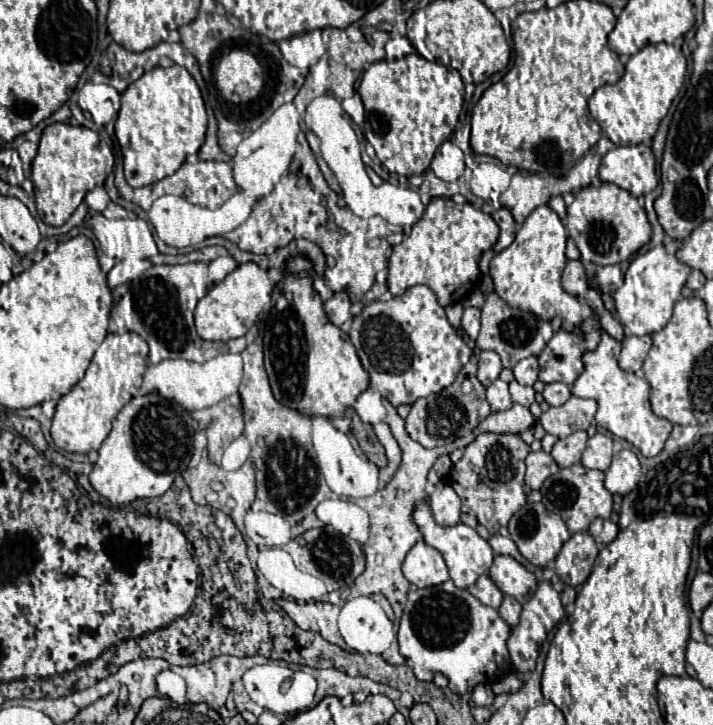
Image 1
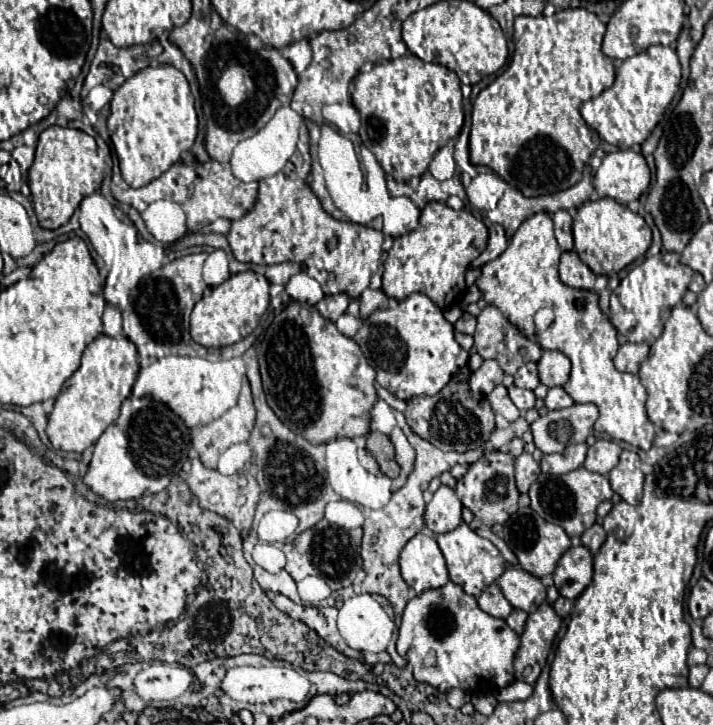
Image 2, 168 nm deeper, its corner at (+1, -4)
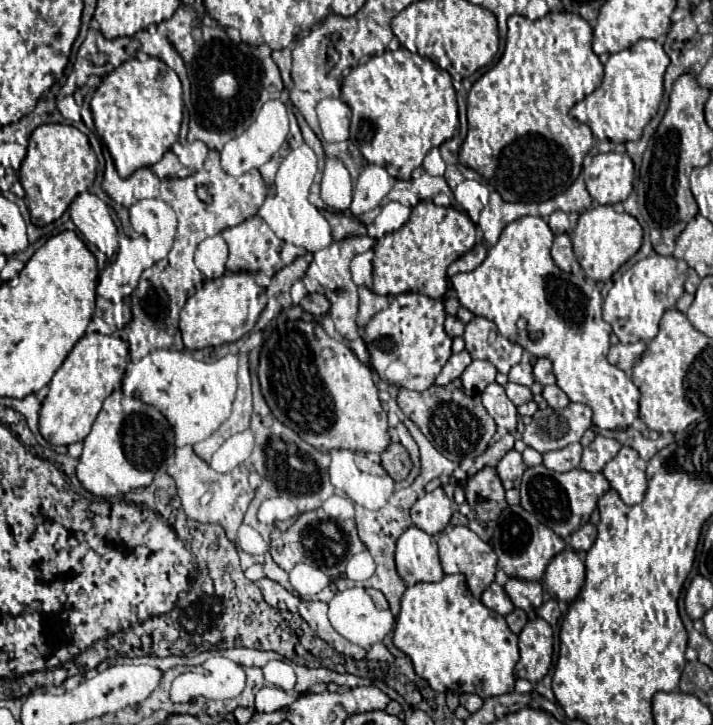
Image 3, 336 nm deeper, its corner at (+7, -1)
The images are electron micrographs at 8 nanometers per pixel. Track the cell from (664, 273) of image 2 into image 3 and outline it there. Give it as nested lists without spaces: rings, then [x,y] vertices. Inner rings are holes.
[[[651,253],[615,281],[603,301],[603,319],[613,327],[613,333],[621,343],[649,343],[657,335],[663,313],[667,309],[673,309],[677,299],[685,293],[683,285],[687,279],[687,269],[687,263],[681,259]]]

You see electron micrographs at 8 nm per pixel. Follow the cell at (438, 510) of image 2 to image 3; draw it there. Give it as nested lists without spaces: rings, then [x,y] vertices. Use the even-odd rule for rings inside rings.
[[[441,487],[431,493],[419,497],[411,507],[413,523],[429,535],[441,533],[451,519],[451,499],[445,495]]]

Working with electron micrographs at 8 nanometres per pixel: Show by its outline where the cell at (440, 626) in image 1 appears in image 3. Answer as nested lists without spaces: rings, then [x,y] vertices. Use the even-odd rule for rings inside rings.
[[[461,573],[445,575],[439,583],[419,583],[419,585],[407,587],[401,601],[401,613],[397,617],[393,641],[395,641],[395,647],[399,647],[405,655],[411,657],[415,673],[423,677],[435,691],[441,691],[441,693],[453,691],[457,695],[475,693],[483,699],[513,691],[513,685],[515,685],[513,669],[515,669],[515,663],[519,661],[517,635],[511,633],[503,615],[487,609],[477,597],[471,595],[471,591],[467,589],[465,577]]]

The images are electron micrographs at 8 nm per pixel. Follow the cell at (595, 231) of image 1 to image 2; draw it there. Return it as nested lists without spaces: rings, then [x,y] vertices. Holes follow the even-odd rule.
[[[599,198],[587,200],[577,208],[577,216],[573,218],[573,238],[577,256],[595,274],[613,274],[647,252],[651,246],[651,228],[625,204],[619,204],[613,198]]]

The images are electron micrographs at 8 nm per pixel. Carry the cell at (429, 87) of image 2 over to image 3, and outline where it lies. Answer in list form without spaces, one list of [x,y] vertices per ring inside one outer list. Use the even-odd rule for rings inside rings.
[[[402,46],[396,51],[385,51],[379,57],[371,57],[365,65],[353,67],[343,81],[341,99],[351,107],[349,141],[369,163],[383,165],[395,179],[411,179],[413,169],[421,167],[429,149],[439,147],[443,141],[458,134],[458,105],[451,75],[433,65],[430,59],[412,54]]]

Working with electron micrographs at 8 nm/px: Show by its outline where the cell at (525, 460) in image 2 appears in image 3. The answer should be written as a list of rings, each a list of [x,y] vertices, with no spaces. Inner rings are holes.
[[[513,449],[513,451],[509,451],[509,453],[499,461],[499,465],[497,465],[495,469],[497,469],[497,475],[499,475],[503,487],[505,487],[505,489],[513,489],[513,487],[519,487],[519,479],[521,479],[521,475],[525,473],[527,465],[525,465],[521,453],[517,453],[517,451]]]

